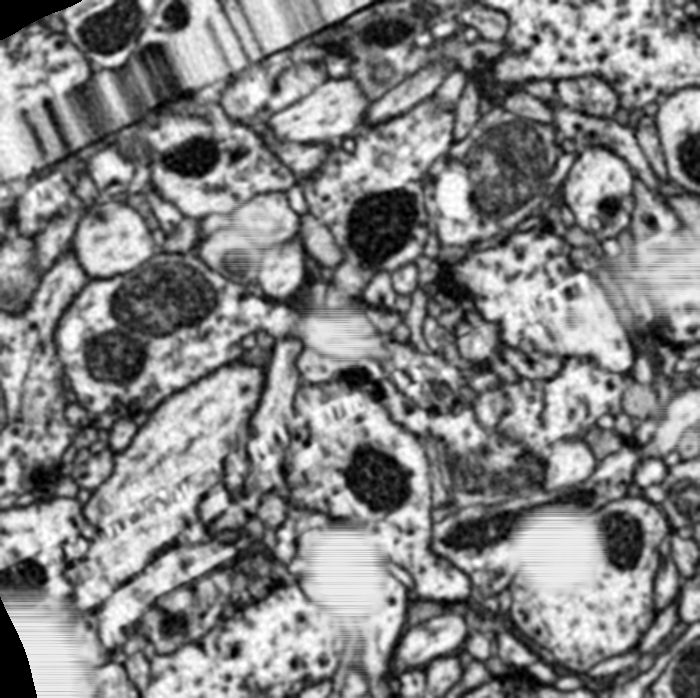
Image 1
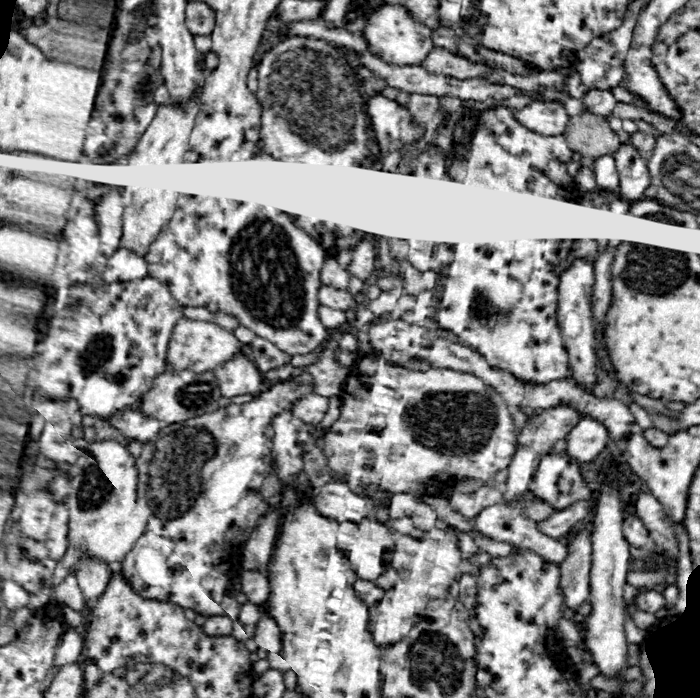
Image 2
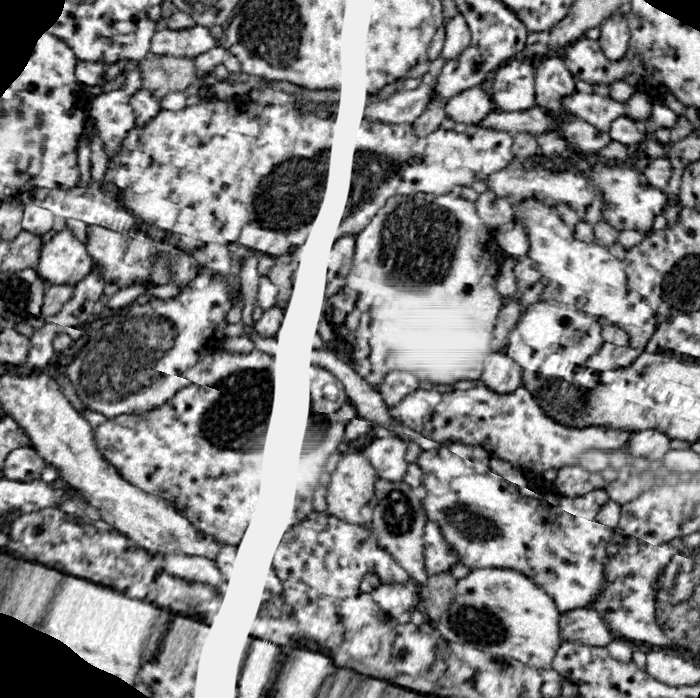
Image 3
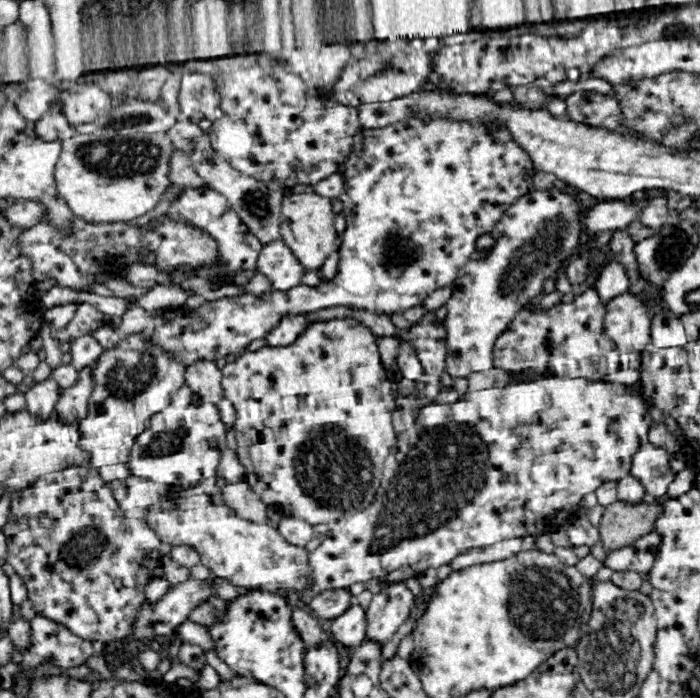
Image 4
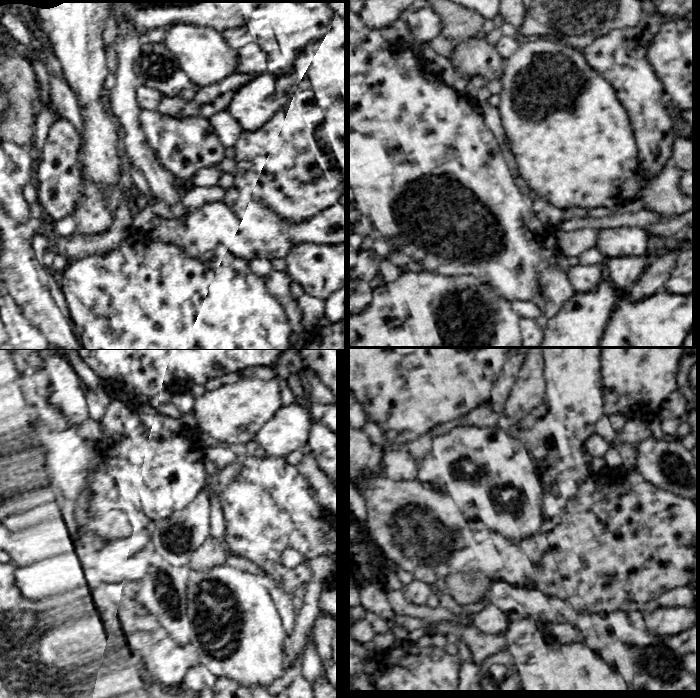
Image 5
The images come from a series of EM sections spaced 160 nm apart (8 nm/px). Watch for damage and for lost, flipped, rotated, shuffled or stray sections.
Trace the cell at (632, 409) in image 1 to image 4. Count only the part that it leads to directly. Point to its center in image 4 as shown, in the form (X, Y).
(622, 523)

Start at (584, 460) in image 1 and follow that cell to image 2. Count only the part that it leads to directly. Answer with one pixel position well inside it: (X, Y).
(576, 283)

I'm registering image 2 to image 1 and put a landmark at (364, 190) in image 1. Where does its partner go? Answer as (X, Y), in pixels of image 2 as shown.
(229, 248)

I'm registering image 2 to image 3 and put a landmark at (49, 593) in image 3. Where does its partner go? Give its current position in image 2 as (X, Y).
(75, 76)

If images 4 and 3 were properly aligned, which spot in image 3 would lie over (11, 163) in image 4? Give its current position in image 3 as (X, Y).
(601, 670)

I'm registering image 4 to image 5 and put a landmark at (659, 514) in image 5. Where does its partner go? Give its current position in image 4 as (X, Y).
(96, 605)

